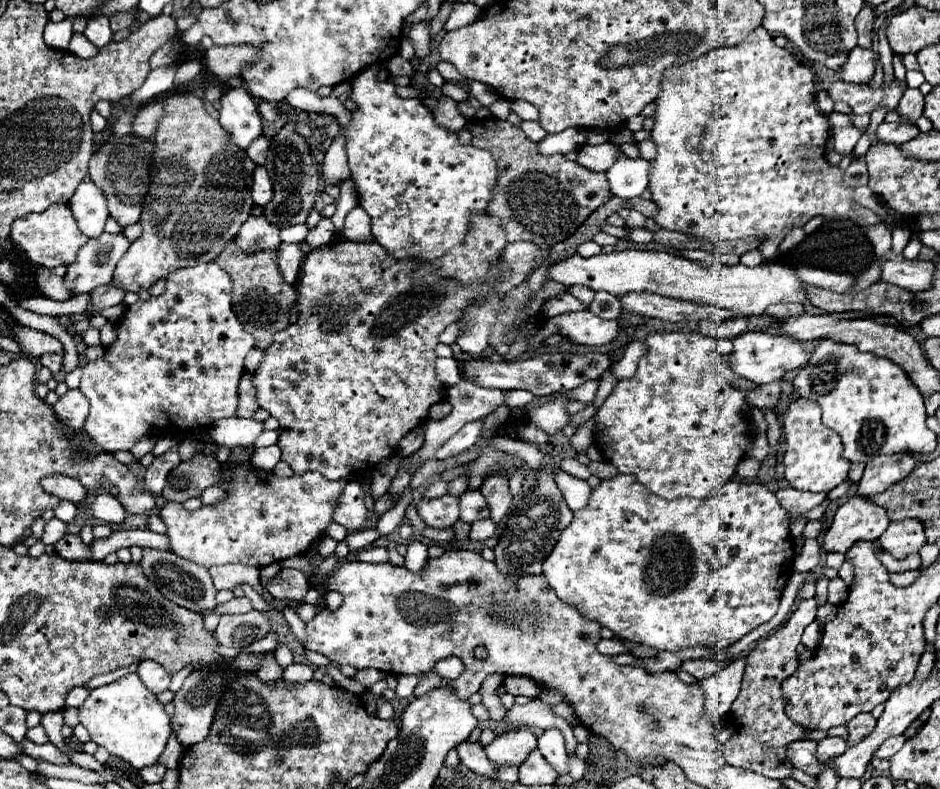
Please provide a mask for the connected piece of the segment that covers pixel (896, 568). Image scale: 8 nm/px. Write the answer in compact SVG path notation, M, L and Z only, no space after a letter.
M877 546L877 554L883 562L883 566L889 570L889 572L905 572L905 570L921 570L921 560L919 560L919 554L913 554L913 562L903 562L903 560L897 560L889 554L885 554L885 550L881 550Z

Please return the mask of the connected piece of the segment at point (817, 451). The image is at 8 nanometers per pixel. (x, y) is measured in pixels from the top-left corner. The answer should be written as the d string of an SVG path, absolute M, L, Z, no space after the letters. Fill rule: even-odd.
M779 380L781 394L779 402L787 400L785 410L781 412L783 418L783 438L787 444L787 450L783 454L783 466L785 466L785 480L795 490L809 490L809 492L831 492L835 486L839 486L843 480L847 480L847 472L851 462L847 458L841 458L841 438L831 432L821 422L821 408L817 402L809 402L805 398L797 398L793 390L793 382Z

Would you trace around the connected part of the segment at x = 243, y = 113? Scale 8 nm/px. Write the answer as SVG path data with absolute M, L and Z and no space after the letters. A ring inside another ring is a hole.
M245 88L223 92L219 122L231 136L231 142L243 150L247 150L249 144L263 134L257 104Z

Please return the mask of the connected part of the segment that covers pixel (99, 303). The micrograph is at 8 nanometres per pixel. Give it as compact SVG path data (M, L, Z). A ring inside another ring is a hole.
M113 282L109 286L99 286L97 290L91 292L91 306L87 312L99 310L99 308L107 308L107 306L115 306L121 304L125 298L125 290L121 290L119 286L115 286Z

